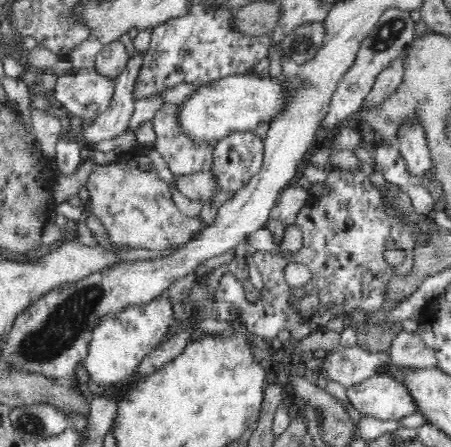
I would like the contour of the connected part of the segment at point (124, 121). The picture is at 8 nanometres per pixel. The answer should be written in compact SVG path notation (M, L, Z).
M134 50L126 66L116 78L114 98L110 106L100 116L86 122L74 122L70 130L62 130L60 138L64 141L79 141L91 146L100 140L110 140L122 134L129 125L129 120L134 112L132 89L138 71L144 62L144 50Z

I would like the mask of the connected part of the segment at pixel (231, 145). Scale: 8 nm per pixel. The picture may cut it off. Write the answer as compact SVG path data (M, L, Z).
M255 131L230 134L219 140L214 150L214 168L223 191L242 190L263 163L263 141Z

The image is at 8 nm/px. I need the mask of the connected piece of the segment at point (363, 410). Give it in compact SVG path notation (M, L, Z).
M386 372L350 385L346 396L362 418L372 416L390 423L420 411L408 383Z

